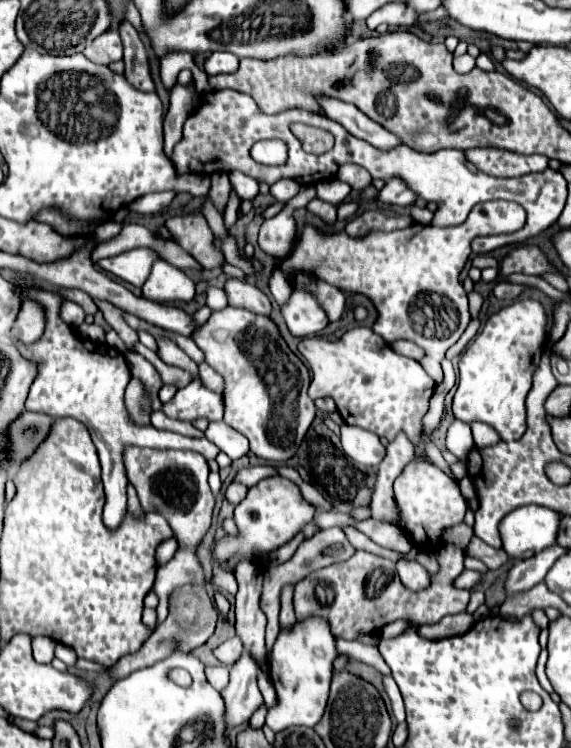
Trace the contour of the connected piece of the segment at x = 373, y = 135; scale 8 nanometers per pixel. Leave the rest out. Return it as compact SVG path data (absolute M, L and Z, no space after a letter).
M324 98L322 110L328 118L342 124L352 136L358 136L360 140L366 140L368 144L376 146L378 150L392 150L392 148L402 144L402 140L396 134L392 134L390 130L380 126L378 122L370 120L354 104L346 104L346 102L336 100L336 98L332 98L332 100Z

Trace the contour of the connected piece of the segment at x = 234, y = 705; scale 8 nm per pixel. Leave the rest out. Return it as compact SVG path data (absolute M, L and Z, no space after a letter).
M242 652L242 656L230 668L230 684L222 690L222 698L226 702L226 724L228 730L248 722L250 716L264 702L256 684L258 662L250 652Z

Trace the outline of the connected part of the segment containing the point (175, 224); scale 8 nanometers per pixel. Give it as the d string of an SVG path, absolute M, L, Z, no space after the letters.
M200 214L194 216L174 216L166 220L166 228L172 240L182 246L192 258L196 258L204 268L216 268L224 262L224 256L214 248L214 234Z

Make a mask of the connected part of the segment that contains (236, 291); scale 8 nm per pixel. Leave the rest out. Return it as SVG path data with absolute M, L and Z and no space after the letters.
M232 278L226 282L224 290L228 294L228 304L232 304L232 306L248 308L250 312L262 314L262 316L272 314L272 304L270 304L268 296L262 290L258 290L256 286L248 284L246 280Z

